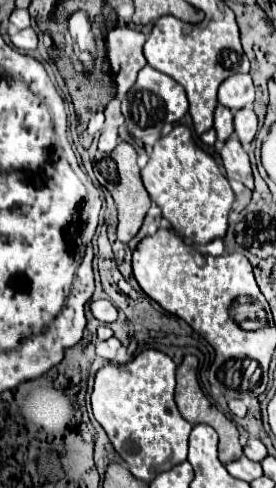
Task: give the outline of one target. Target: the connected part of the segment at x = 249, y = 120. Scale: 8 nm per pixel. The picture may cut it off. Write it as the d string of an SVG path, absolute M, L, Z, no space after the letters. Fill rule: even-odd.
M246 106L234 114L234 132L236 132L238 140L242 142L242 146L248 148L248 144L254 140L256 132L258 132L258 118L252 108Z

